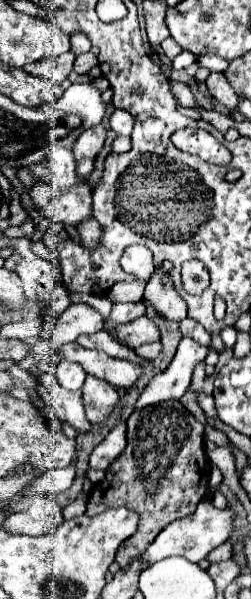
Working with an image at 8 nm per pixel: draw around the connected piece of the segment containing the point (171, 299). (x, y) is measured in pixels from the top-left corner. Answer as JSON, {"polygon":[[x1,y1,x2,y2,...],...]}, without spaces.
{"polygon":[[162,261,160,269,152,275,150,283,146,285,144,297,158,309,158,313,162,317,166,317,170,321,182,321,188,315,188,305,174,289,170,271,172,271,172,263]]}

